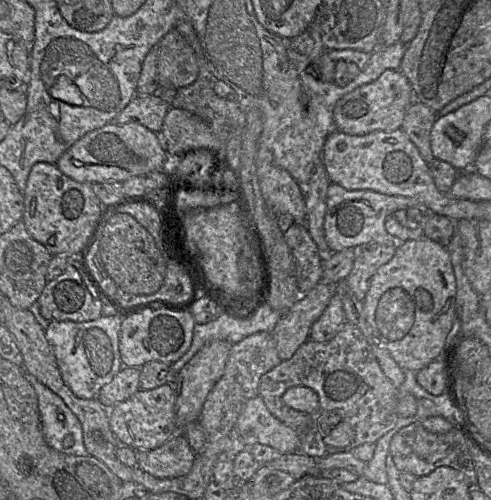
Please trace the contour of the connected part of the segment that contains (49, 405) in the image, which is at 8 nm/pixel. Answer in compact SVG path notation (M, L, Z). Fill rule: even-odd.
M25 371L24 374L38 398L42 433L46 443L67 455L89 456L83 443L82 426L77 417L58 395L28 372ZM67 435L74 439L69 448L65 448L62 443Z

